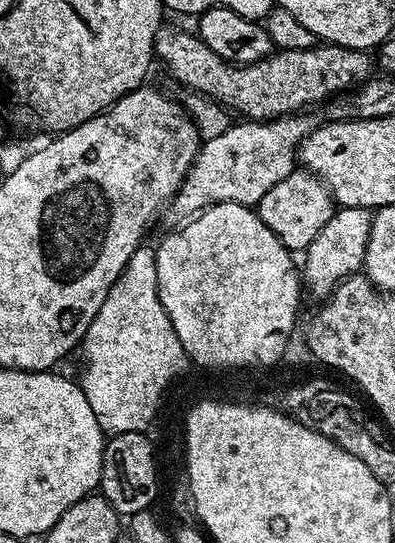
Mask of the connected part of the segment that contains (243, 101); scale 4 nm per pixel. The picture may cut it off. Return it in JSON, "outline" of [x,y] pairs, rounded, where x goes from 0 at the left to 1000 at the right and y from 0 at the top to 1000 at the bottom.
{"outline":[[[405,53],[403,64],[392,68],[392,107],[413,112],[415,125],[458,157],[476,158],[471,162],[476,168],[552,188],[577,204],[597,203],[605,214],[625,221],[724,217],[732,210],[754,210],[780,199],[797,199],[805,188],[818,188],[825,180],[863,171],[866,166],[886,168],[942,142],[939,114],[944,122],[944,107],[924,92],[886,92],[871,85],[800,81],[780,92],[711,92],[689,96],[684,103],[656,114],[597,118],[559,110],[559,103],[549,103],[549,96],[539,96],[539,88],[529,88],[529,81],[519,81],[504,72],[501,61],[471,63],[468,57],[453,55],[441,63],[438,57],[423,53]]]}

